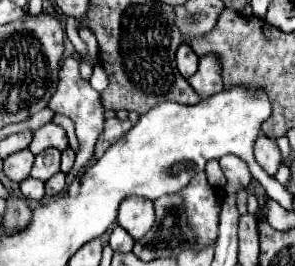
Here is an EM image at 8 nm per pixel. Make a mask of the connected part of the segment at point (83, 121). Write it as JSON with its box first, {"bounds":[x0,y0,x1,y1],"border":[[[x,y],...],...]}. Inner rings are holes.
{"bounds":[49,57,105,191],"border":[[[69,57],[69,59],[63,61],[63,67],[61,67],[61,71],[59,71],[59,89],[57,89],[57,93],[51,97],[49,109],[53,109],[55,113],[67,115],[67,117],[75,123],[75,129],[77,129],[79,149],[77,149],[72,170],[66,175],[66,191],[68,191],[79,169],[81,169],[81,167],[89,161],[89,157],[93,155],[97,137],[99,137],[99,133],[103,131],[103,121],[105,121],[105,117],[103,117],[103,111],[105,111],[105,109],[103,109],[103,105],[101,105],[99,93],[89,85],[89,81],[83,81],[83,79],[81,79],[81,75],[79,75],[79,61],[77,61],[77,59]]]}

